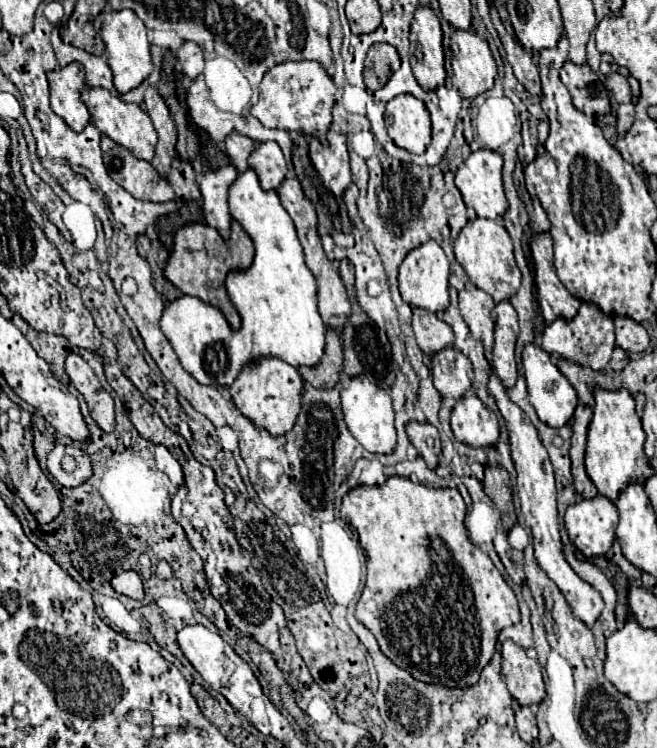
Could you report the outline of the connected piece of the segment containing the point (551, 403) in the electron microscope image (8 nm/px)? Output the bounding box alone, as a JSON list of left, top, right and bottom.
[522,345,576,427]

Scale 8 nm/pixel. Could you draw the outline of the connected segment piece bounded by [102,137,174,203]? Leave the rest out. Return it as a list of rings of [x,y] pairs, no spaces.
[[[102,137],[102,155],[108,175],[140,201],[166,203],[174,199],[174,191],[166,179],[156,175],[156,169],[142,159],[136,159],[126,147]]]

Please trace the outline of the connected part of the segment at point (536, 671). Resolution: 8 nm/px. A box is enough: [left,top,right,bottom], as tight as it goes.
[502,641,544,705]

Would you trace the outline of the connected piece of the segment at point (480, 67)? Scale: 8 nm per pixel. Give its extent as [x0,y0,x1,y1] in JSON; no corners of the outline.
[450,29,498,97]

